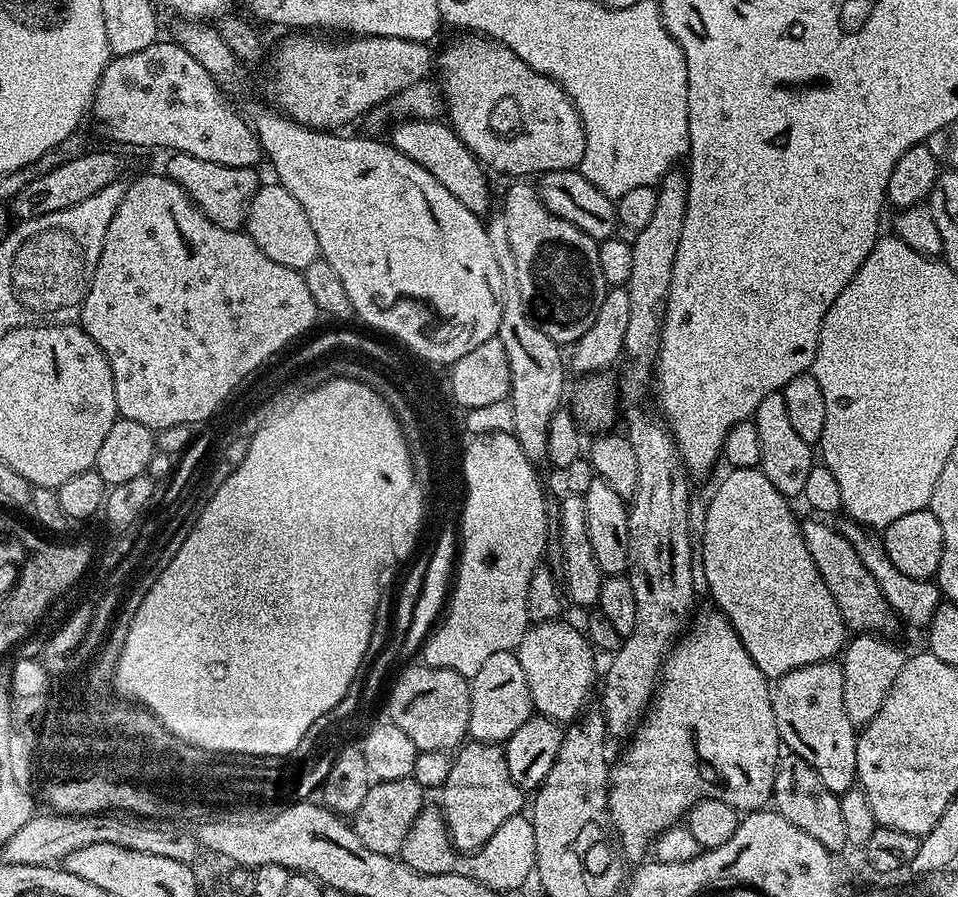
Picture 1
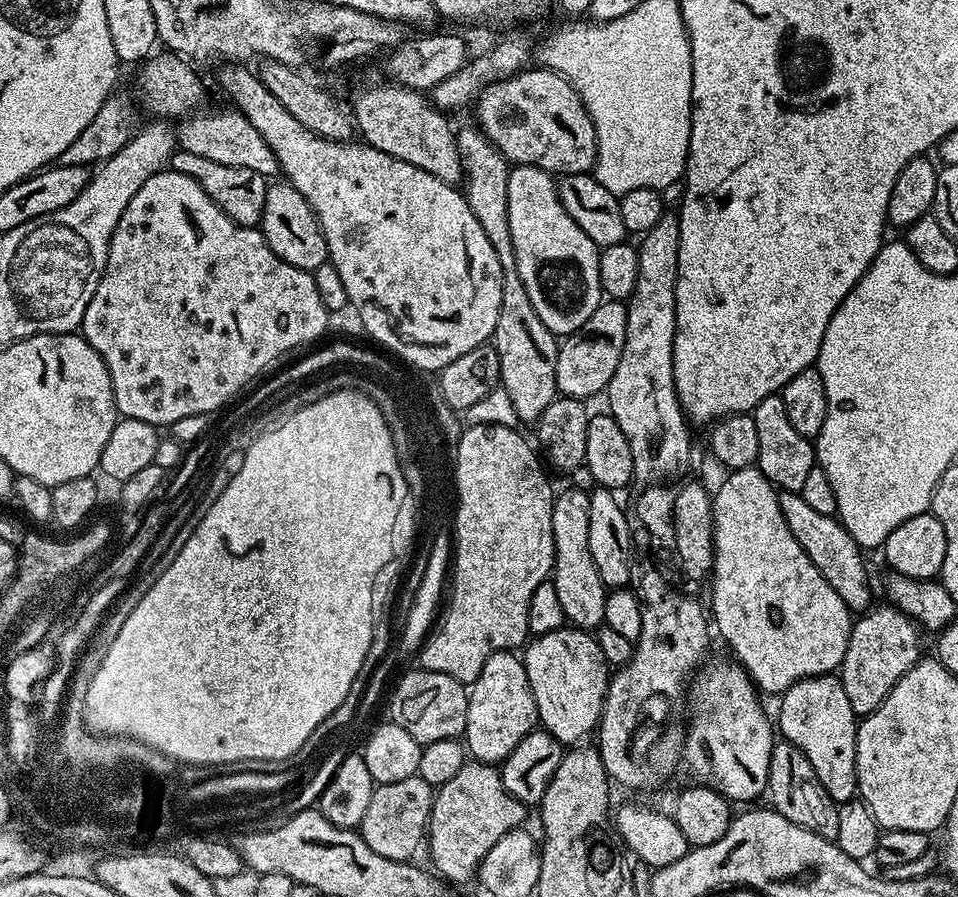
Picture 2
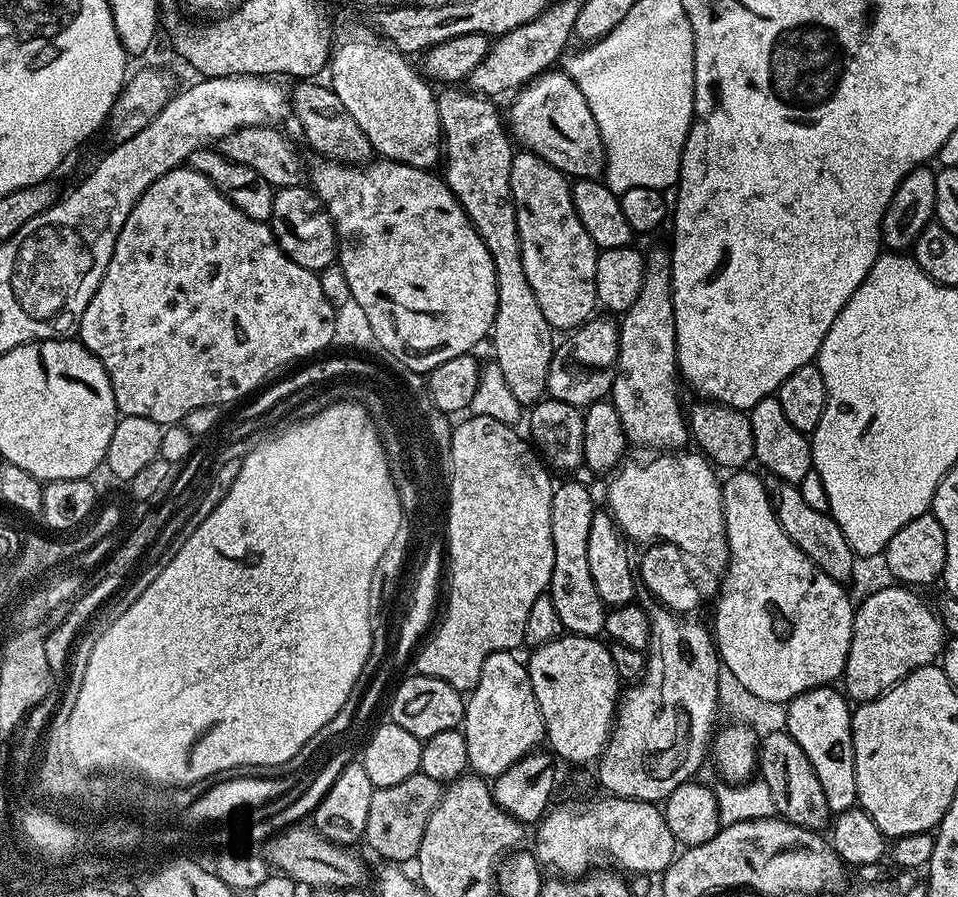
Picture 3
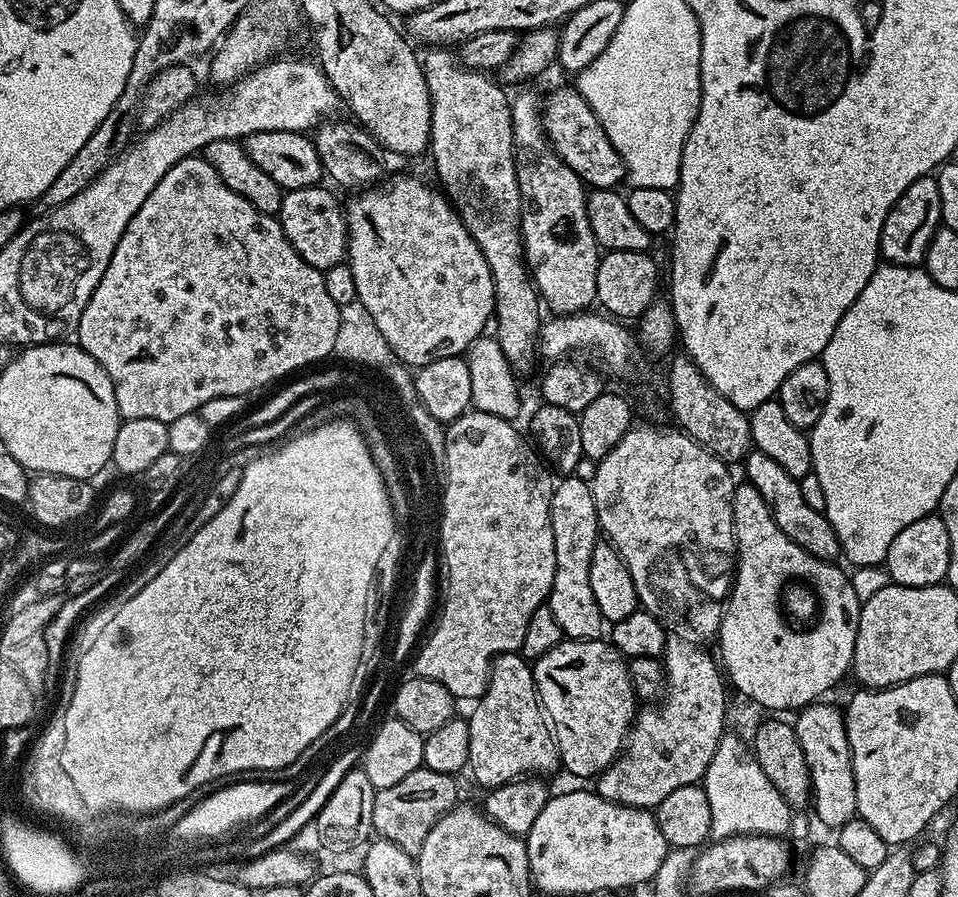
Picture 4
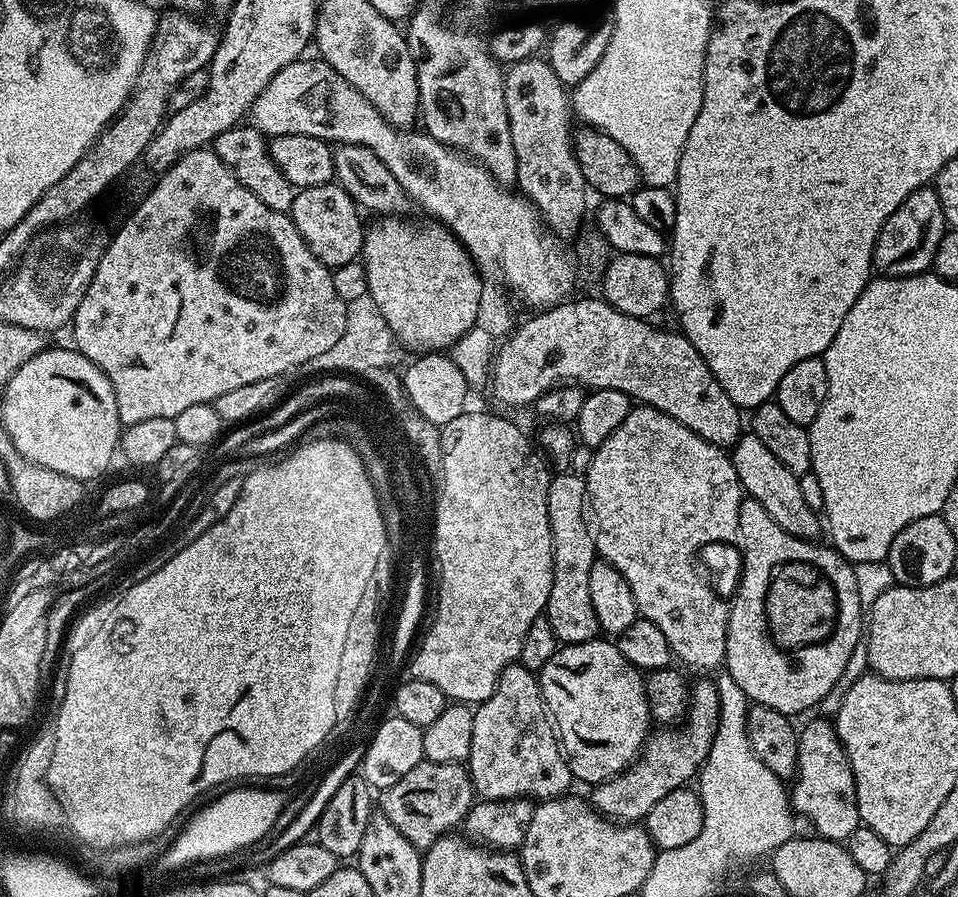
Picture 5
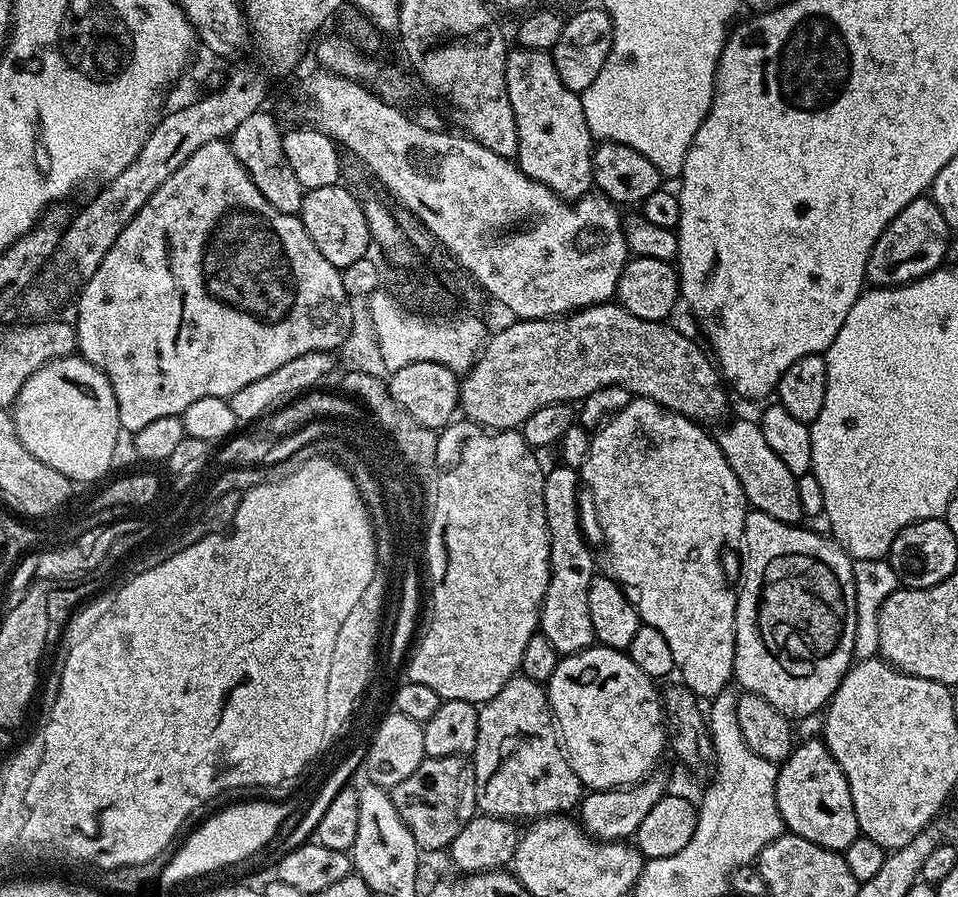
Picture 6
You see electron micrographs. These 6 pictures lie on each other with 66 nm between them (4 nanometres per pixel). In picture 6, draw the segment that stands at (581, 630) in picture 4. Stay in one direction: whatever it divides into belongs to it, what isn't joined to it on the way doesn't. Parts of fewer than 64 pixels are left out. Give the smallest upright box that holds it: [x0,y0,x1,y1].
[539,466,597,654]

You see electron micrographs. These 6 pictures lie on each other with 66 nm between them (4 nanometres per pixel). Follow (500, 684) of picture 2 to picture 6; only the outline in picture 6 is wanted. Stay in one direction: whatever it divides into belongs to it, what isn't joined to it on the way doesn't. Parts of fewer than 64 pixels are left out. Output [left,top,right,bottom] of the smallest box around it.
[470,674,582,822]

